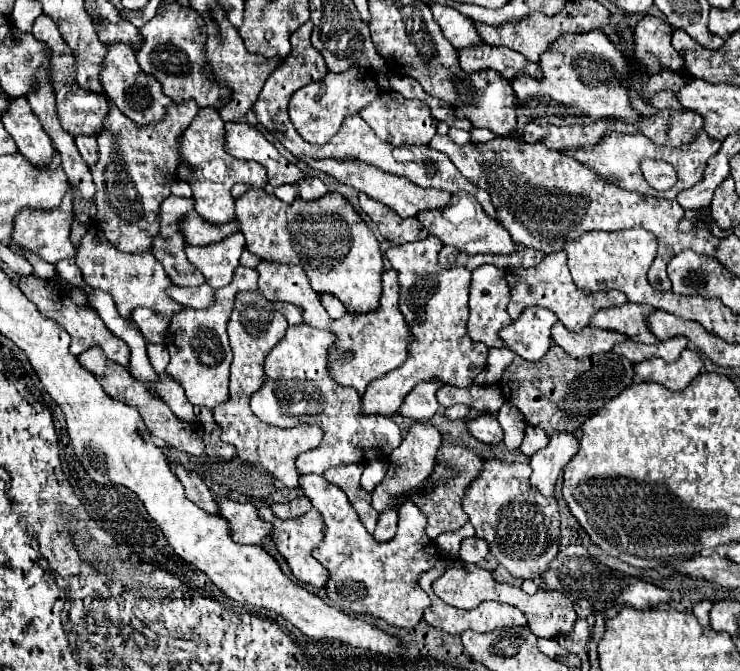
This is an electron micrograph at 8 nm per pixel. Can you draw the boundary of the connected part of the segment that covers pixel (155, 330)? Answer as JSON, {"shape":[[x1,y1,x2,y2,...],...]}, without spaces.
{"shape":[[138,307,138,309,134,309,132,321,142,331,142,335,144,335,144,339,148,343,164,343,166,331,168,331,168,323,170,323,166,317,158,315,158,313,150,311,150,309]]}

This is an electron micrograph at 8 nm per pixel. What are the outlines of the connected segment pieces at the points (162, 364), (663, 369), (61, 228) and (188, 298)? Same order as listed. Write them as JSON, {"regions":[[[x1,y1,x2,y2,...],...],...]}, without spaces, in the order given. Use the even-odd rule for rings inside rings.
{"regions":[[[148,345,148,357,158,375,164,375,168,365,168,351,164,345]],[[684,349,680,359,676,359,674,363,666,363,660,358,652,358,650,361,642,361,638,365,634,365,636,377,640,377,642,381,654,381,660,385,666,385,668,389,684,389,702,369,702,357,692,351,692,349]],[[68,193,58,209,50,211,34,211,34,209,24,209,20,215,14,219,14,233,12,233,12,249,30,249,38,253,44,261,48,263,58,263,60,259,70,259,76,257,76,249,72,247,68,235,70,235,70,225,62,225,62,213,72,213,72,195]],[[200,285,200,287,170,287,170,297,186,307,192,309,206,309,210,303,214,305,214,289,210,285]]]}

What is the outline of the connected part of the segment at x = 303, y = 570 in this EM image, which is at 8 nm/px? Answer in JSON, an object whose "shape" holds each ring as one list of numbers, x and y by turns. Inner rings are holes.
{"shape":[[266,505,266,507,260,507,258,511,260,511,258,515,260,515,264,521,270,521,270,523,274,525,272,541,276,543,278,551,286,557,286,561,288,561,288,565,290,565,294,577,296,577,298,581,306,583,306,585,316,587,316,589,326,589,326,581,330,579,330,573,328,573,328,569,326,569,320,561,316,561,316,559,312,557,312,549,318,547,318,543,324,539,324,519,322,519,322,515,320,515,316,509,310,509,308,513,304,513,304,515,298,517,298,519,286,519,286,521,284,521,284,519,276,517,268,505]]}

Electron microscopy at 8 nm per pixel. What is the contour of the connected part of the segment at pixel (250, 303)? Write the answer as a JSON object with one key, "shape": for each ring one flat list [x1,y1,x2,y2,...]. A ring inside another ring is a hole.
{"shape":[[244,291,238,295,234,303,234,311,228,321,228,335,230,335,230,345,234,351,234,361,230,369,230,399,226,403,220,403,214,407,214,419,216,423,222,425,222,441,234,445,238,449,238,457,248,463,256,463,264,467,276,481,284,483,290,489,298,487,300,481,300,471,296,467,296,457,300,453,310,451,320,445,322,441,322,429,318,425,302,423,292,429,276,429,270,427,268,423,260,421,252,411,250,411,250,397,256,393,264,381,264,359,282,339,286,333,288,323,282,313,278,313,272,303,262,295,262,293,250,293],[264,377,264,379,262,379]]}

